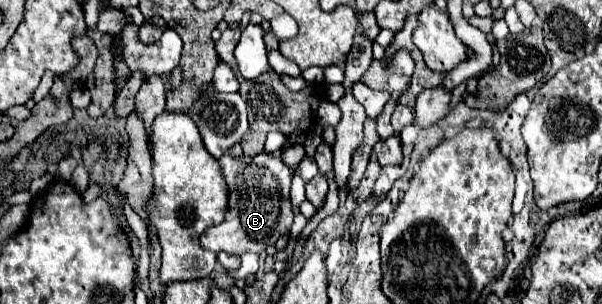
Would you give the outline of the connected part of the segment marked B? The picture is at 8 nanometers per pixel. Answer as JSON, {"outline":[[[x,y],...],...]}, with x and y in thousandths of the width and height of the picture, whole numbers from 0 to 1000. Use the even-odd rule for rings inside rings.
{"outline":[[[444,503],[420,516],[417,543],[404,543],[400,523],[384,510],[370,510],[364,536],[380,609],[380,688],[370,734],[344,747],[334,766],[334,813],[354,832],[374,826],[380,839],[404,839],[414,826],[437,832],[487,740],[487,688],[480,661],[483,563],[463,516]]]}

